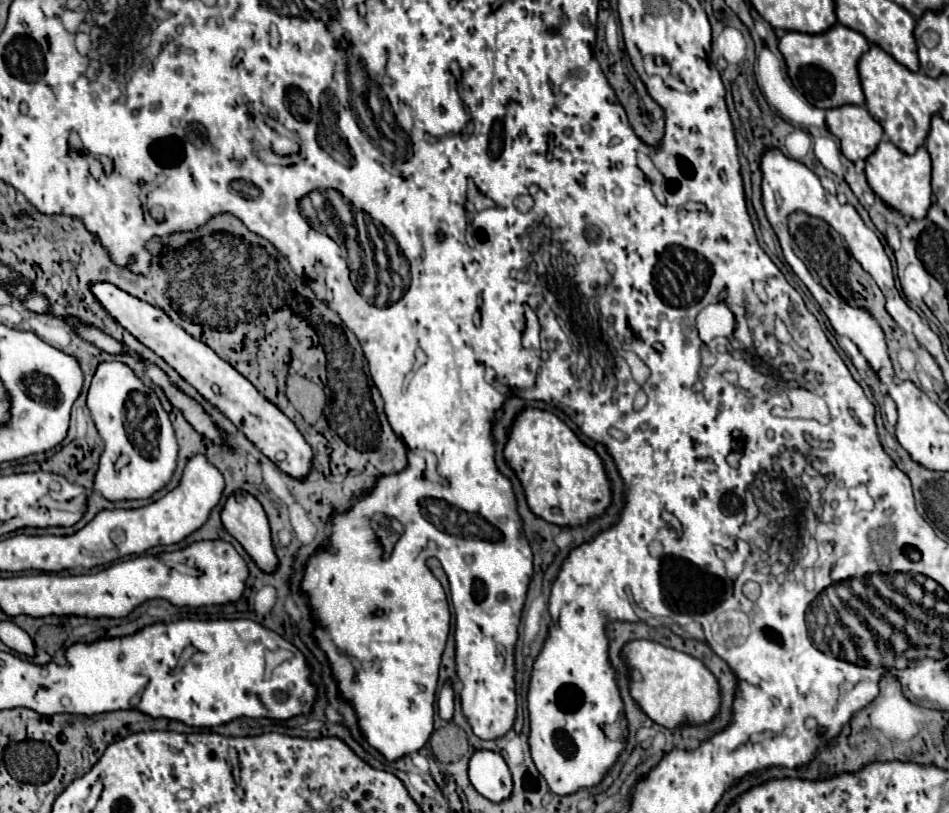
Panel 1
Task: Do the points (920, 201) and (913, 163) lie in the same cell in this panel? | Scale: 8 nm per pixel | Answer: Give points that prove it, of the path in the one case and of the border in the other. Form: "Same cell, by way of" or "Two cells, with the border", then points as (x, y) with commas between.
Same cell, by way of (911, 182)

